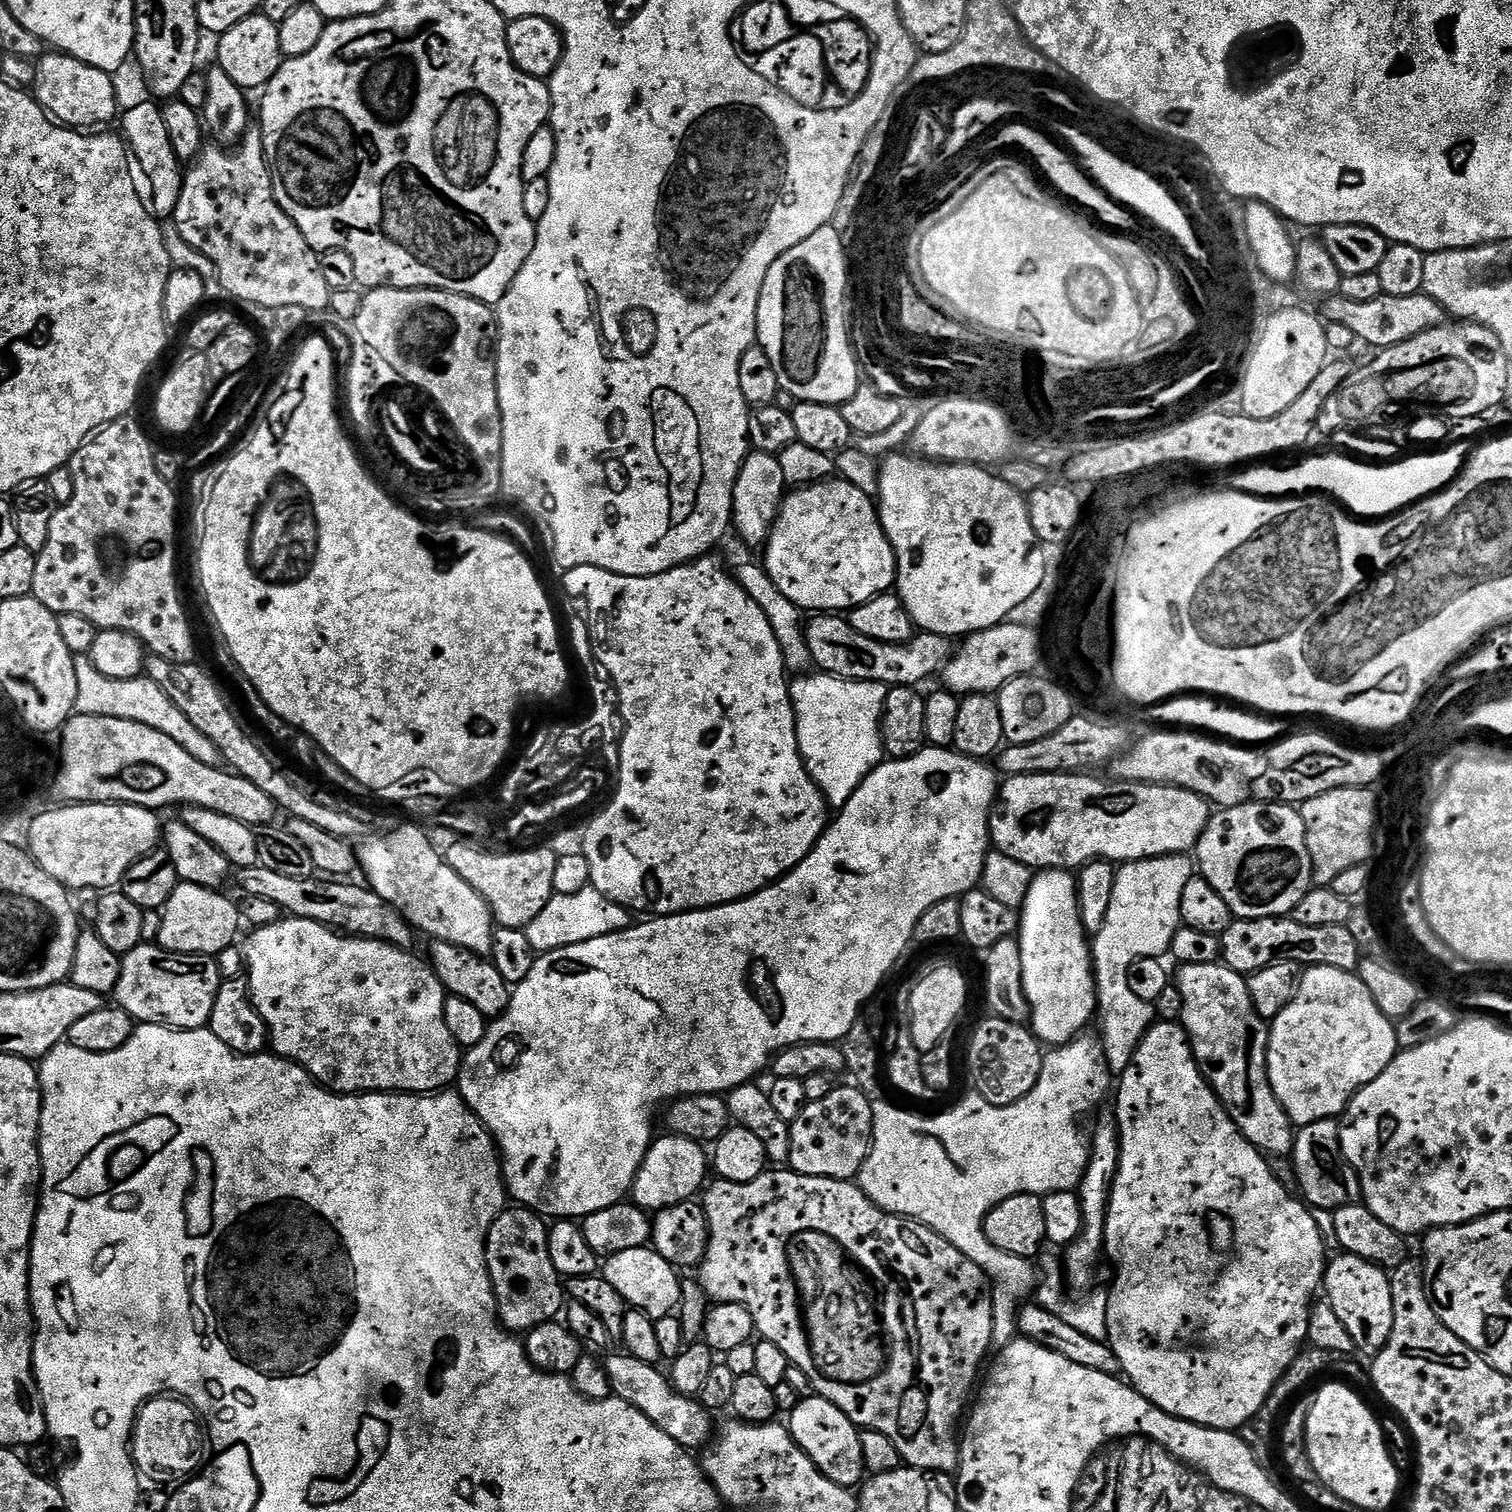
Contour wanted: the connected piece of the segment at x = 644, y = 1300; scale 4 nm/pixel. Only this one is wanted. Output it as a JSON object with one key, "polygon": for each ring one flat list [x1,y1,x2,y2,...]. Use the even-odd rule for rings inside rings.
{"polygon":[[651,1246,622,1250,607,1257,602,1264,602,1275,610,1286,614,1286,614,1290,618,1290,629,1309,646,1314,653,1322,677,1311,682,1287,681,1273]]}

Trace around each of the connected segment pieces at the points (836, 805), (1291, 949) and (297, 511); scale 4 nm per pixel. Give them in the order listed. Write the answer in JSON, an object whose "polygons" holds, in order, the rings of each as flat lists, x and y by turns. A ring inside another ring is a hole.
{"polygons":[[[800,674,791,681,792,709,796,715,798,746,810,778,820,788,827,807,839,810,850,802,854,790,885,759,884,743,880,740,880,715,886,702,889,685,876,680,843,680,827,674]],[[1271,916,1257,920,1233,919,1220,937,1220,955,1230,970,1241,974,1257,972,1279,960,1289,960,1301,966,1334,966,1338,970,1356,972,1362,950,1353,935,1342,926,1301,926,1286,916]],[[290,476,277,483,264,501,262,523,255,529,250,545,250,559,260,584,267,588,296,588,296,584,308,584,308,576,316,572,316,560,320,560,320,516,314,514,316,500,308,497,307,489,308,484]]]}

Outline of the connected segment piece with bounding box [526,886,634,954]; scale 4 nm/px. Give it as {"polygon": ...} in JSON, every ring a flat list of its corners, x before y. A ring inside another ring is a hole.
{"polygon":[[589,886,578,890,578,894,553,894,546,902,546,906,538,910,526,931,533,952,543,954,550,950,558,950,562,946,586,942,590,938,602,938,611,932,621,932,623,928,629,927,633,920,633,913,627,908,618,906,618,902,610,902,610,898]]}

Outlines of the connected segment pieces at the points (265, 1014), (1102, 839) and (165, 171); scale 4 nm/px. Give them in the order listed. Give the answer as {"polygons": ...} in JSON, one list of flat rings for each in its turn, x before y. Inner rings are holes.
{"polygons":[[[288,916,287,918,279,918,272,924,253,927,248,936,248,941,242,944,244,950,244,967,246,969,246,979,248,981,248,993,252,996,252,1004,258,1010,258,1014,262,1018,262,1022,266,1022,268,1027,268,1043,271,1051,277,1056,282,1056,286,1060,292,1060,295,1064,301,1064,309,1074,316,1079,317,1084,324,1085,329,1092,338,1092,341,1094,363,1094,366,1092,399,1092,401,1094,435,1094,441,1090,447,1089,449,1086,457,1083,460,1074,460,1062,462,1059,462,1049,460,1045,454,1042,454,1038,450,1034,450,1030,446,1030,446,1018,444,1017,444,997,446,989,444,983,436,977,436,973,432,971,427,963,424,964,416,956,411,956,411,951,396,948,393,944,385,944,383,940,366,940,362,936,350,936,341,934,325,924,319,924,313,920,306,918,298,918,297,916]],[[1067,771,1026,773,1024,775,1011,776,1003,781,998,792,999,803,991,809,988,817,988,835,993,849,1006,858,1014,858,1014,862,1022,862,1033,870,1079,870,1090,860,1106,860,1109,862,1127,862,1129,860,1147,860,1150,856,1179,856,1188,854,1200,841,1200,835,1204,833,1208,825,1210,805,1207,800,1194,794,1190,790,1181,788,1169,788,1166,784,1126,784,1115,779,1099,780,1090,774,1069,774]],[[159,103,134,105,124,116,122,139,128,145,130,178,134,178,134,190,138,190,142,206,146,206,146,210,150,210,150,214,157,220,167,221,178,206,178,194,182,190,184,178,182,162,174,154,166,122,162,122,161,105]]]}

